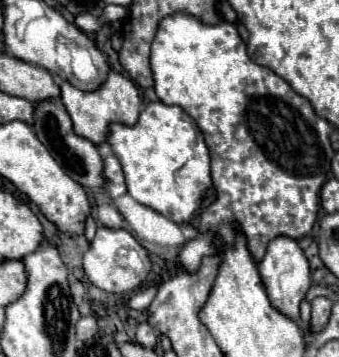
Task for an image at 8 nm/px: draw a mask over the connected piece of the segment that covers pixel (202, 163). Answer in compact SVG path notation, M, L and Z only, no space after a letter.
M152 101L140 111L136 125L110 123L106 141L122 165L132 199L162 213L174 223L192 221L204 191L212 185L210 153L202 139L202 131L198 131L198 125L182 107Z

